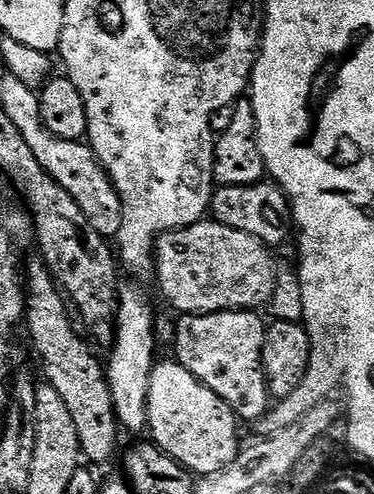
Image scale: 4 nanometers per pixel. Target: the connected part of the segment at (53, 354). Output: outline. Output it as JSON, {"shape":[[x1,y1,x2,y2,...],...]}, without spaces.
{"shape":[[42,263,25,268,25,328,31,331,31,344,39,355,46,383,61,394,77,426,77,438,84,457,107,460,119,444,121,429,109,394,104,365,94,356,92,345,81,335,76,321,69,315,69,304,50,272]]}

